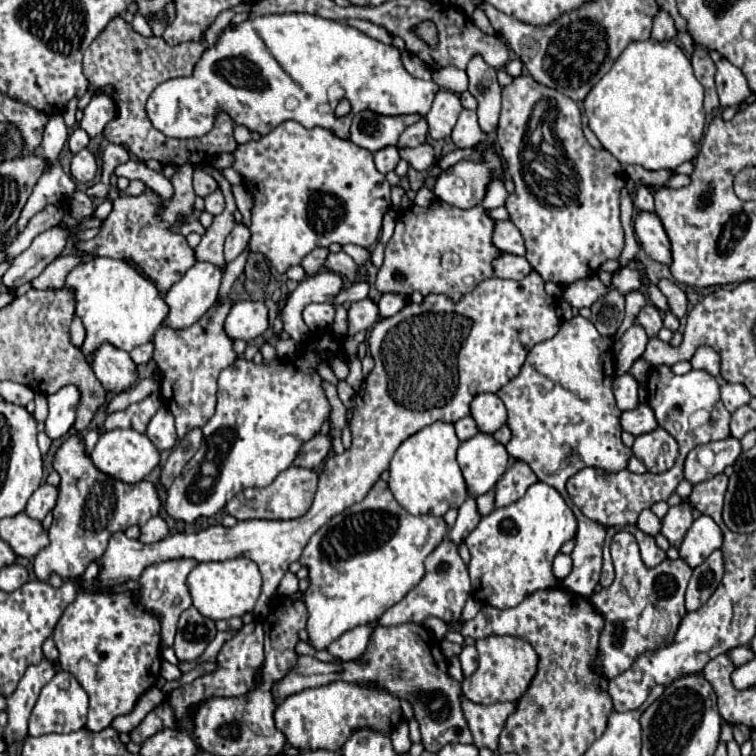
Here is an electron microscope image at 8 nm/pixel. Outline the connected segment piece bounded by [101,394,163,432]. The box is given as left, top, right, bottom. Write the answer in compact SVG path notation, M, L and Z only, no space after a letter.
M151 394L147 396L143 402L131 404L121 412L113 412L107 416L101 432L107 430L115 430L115 428L133 428L137 432L145 432L151 416L157 412L157 408L161 406L161 396L159 394Z

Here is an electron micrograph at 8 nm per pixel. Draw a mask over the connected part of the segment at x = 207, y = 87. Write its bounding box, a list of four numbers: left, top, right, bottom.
[147,14,439,140]

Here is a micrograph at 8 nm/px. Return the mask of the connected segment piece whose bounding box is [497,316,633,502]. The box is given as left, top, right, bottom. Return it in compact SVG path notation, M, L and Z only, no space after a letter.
M575 316L561 324L559 332L541 344L537 344L529 354L517 378L513 378L507 386L503 386L497 396L503 400L507 408L507 426L511 430L511 440L505 446L507 452L515 460L525 460L537 478L549 486L553 486L567 502L569 494L565 484L571 476L575 476L585 466L599 466L603 472L613 474L627 468L629 458L633 456L631 448L621 442L621 426L619 416L621 410L613 398L613 356L611 354L613 338L603 338L597 328L585 320L583 316Z

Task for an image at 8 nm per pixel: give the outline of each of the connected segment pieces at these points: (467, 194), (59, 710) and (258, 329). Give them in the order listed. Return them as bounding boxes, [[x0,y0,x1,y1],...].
[[435,154,501,208],[29,670,87,736],[225,300,269,340]]

